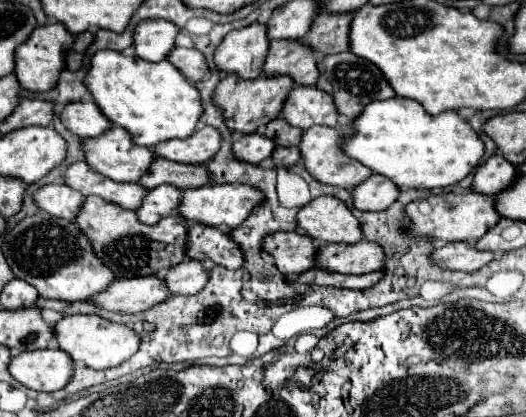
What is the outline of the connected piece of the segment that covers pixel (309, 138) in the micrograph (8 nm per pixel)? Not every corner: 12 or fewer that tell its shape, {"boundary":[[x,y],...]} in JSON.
{"boundary":[[352,124],[314,126],[300,142],[306,170],[322,184],[352,190],[374,172],[342,144]]}

